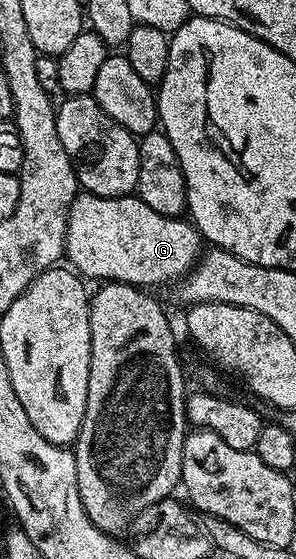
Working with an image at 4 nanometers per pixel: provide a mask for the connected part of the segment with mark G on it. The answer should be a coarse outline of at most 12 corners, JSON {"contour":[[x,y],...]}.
{"contour":[[80,193],[64,250],[85,280],[156,289],[202,254],[187,218]]}

